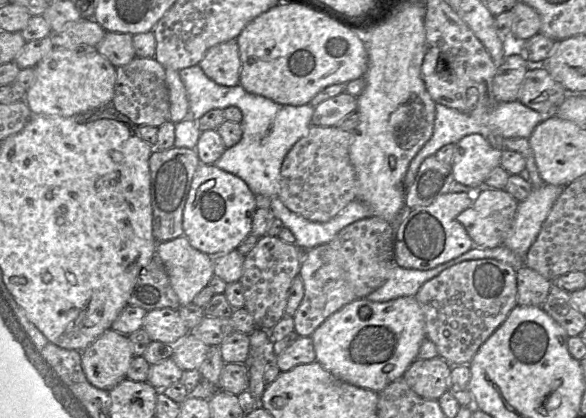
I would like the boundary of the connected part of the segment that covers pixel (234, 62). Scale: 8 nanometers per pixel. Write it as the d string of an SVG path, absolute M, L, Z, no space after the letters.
M235 40L210 48L198 65L216 84L234 86L240 82L241 61Z

